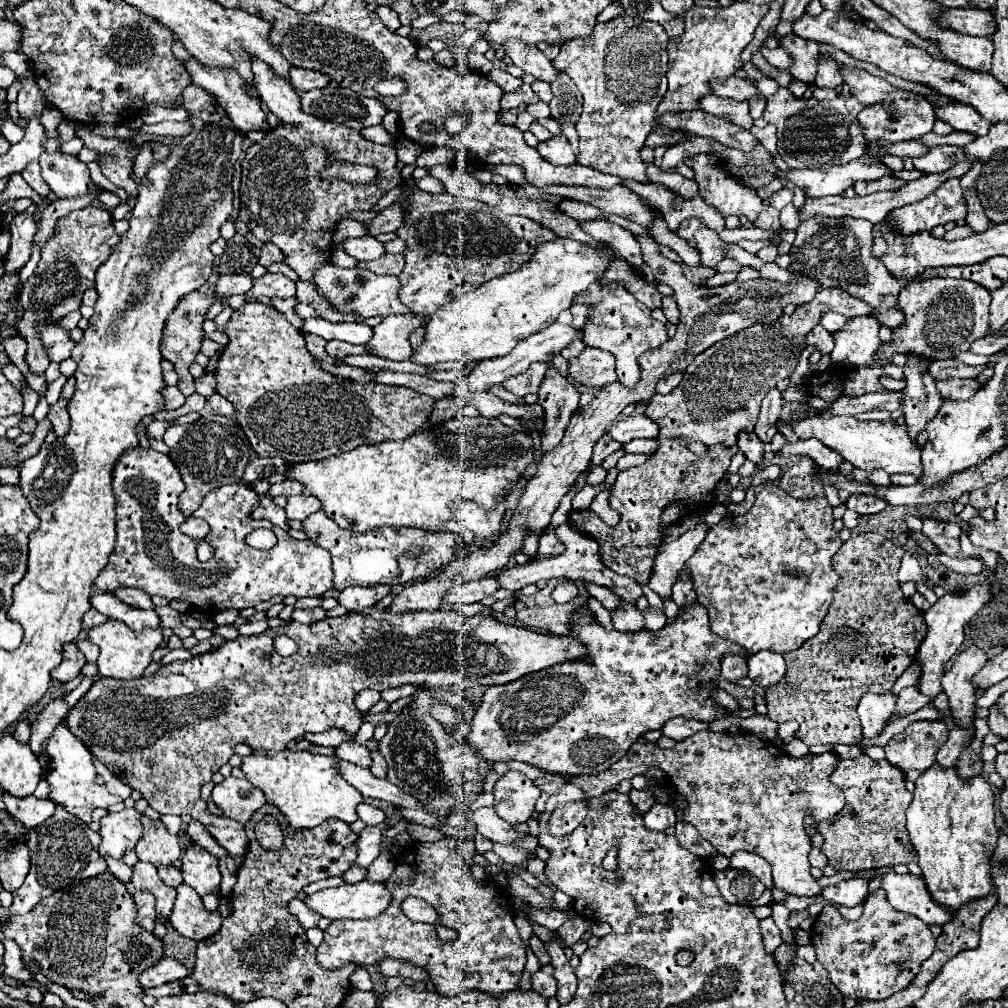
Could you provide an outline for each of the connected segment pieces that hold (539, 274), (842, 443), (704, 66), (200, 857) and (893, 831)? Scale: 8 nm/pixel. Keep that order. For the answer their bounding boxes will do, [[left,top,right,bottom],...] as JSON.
[[412,237,608,369],[776,403,922,477],[646,1,768,147],[182,845,220,897],[818,755,920,875]]

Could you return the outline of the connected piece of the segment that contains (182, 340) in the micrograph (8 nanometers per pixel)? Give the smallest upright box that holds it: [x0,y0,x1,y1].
[160,291,214,397]

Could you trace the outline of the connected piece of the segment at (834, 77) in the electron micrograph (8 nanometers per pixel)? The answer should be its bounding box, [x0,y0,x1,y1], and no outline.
[814,59,842,89]

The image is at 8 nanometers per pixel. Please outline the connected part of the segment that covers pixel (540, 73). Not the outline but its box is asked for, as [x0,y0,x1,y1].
[504,41,558,83]

